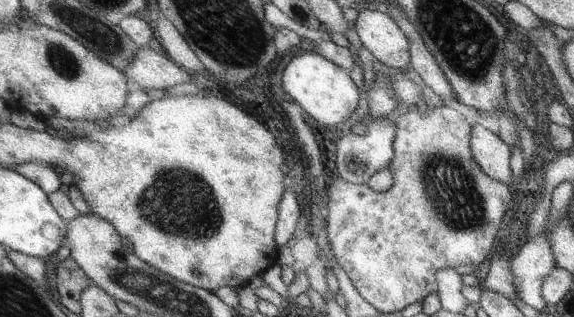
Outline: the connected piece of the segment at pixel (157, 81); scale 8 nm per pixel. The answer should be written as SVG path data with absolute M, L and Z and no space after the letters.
M139 47L136 60L130 62L125 75L131 86L137 88L158 88L164 90L175 84L190 82L191 72L178 66L166 54Z

